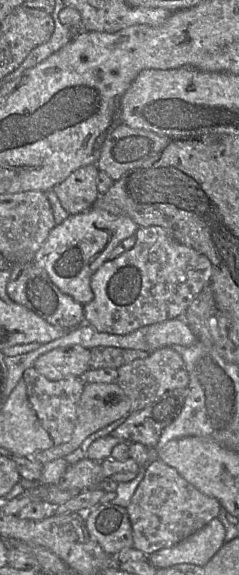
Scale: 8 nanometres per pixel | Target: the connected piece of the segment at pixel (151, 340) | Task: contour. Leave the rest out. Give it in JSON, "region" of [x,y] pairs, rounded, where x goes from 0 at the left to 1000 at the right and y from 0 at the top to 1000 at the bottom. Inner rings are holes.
{"region":[[[762,551],[623,565],[607,591],[628,612],[720,600],[799,602],[828,593]]]}

